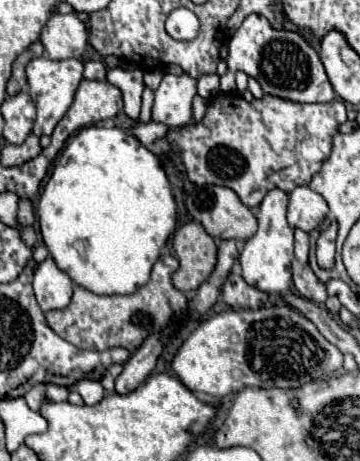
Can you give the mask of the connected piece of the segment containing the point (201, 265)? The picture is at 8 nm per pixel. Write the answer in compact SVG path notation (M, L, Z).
M190 221L176 229L172 237L172 247L180 261L178 271L172 275L172 283L178 291L190 293L204 283L216 265L216 241L206 233L206 229Z

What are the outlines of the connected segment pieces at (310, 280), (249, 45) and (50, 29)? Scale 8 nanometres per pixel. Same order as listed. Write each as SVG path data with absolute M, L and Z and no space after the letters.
M296 229L296 249L294 249L294 261L292 261L292 281L296 291L310 299L310 301L326 301L326 287L316 279L308 265L308 233L302 229Z
M248 15L240 29L228 43L228 71L220 77L224 93L234 91L234 73L244 71L248 77L256 79L266 95L288 99L294 103L324 103L334 99L334 89L330 89L324 65L318 53L292 31L274 31L268 21L260 15Z
M52 15L40 33L40 41L44 45L44 53L48 59L80 59L86 43L88 31L86 25L74 15Z

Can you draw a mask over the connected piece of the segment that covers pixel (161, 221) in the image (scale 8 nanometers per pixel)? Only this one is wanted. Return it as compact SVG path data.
M84 127L80 129L76 135L72 135L66 145L62 147L62 151L58 153L56 161L54 161L54 169L52 169L52 175L40 195L40 201L38 201L38 221L40 221L40 233L42 233L42 239L44 239L44 245L48 247L50 255L54 257L54 261L60 265L60 269L64 269L70 279L96 293L96 295L130 295L134 293L136 289L140 289L148 277L150 277L150 269L152 265L156 263L156 259L160 257L160 249L166 245L168 237L172 235L174 227L176 227L177 221L176 213L176 201L172 195L170 183L168 183L168 177L164 173L164 165L162 161L150 153L134 135L128 135L124 133L122 129L118 127Z

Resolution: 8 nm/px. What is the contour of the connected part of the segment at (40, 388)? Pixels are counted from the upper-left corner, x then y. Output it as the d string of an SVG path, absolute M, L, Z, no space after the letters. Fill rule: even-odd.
M38 383L38 385L34 385L34 387L24 395L24 399L26 399L26 403L28 403L28 407L30 407L32 411L38 411L40 401L44 399L44 393L46 393L46 385L44 385L44 383Z

